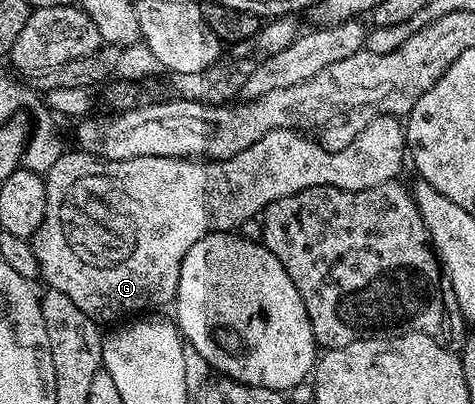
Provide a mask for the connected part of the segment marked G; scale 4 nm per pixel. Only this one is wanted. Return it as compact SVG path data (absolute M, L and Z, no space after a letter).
M381 115L372 118L363 126L364 130L353 139L349 145L341 147L337 153L331 153L323 149L316 141L307 141L307 136L291 129L275 129L262 139L258 139L246 151L238 151L225 161L210 161L207 159L193 159L190 157L131 157L121 161L105 161L97 159L92 153L83 151L65 151L60 156L58 163L50 167L50 171L44 177L46 183L46 215L44 222L38 227L38 231L31 237L32 253L36 257L36 265L40 269L40 277L43 284L50 289L62 291L62 295L70 295L70 300L86 311L88 317L93 317L98 323L104 321L116 321L127 318L129 315L140 315L145 311L160 311L163 305L171 306L176 299L178 291L178 275L182 271L182 259L198 239L202 239L207 233L226 233L239 230L239 225L244 225L252 216L263 214L267 205L278 199L286 199L286 195L294 195L298 191L306 191L315 185L329 185L346 191L366 191L370 187L378 187L378 183L397 180L401 175L400 168L406 165L406 129L401 118L396 115Z

